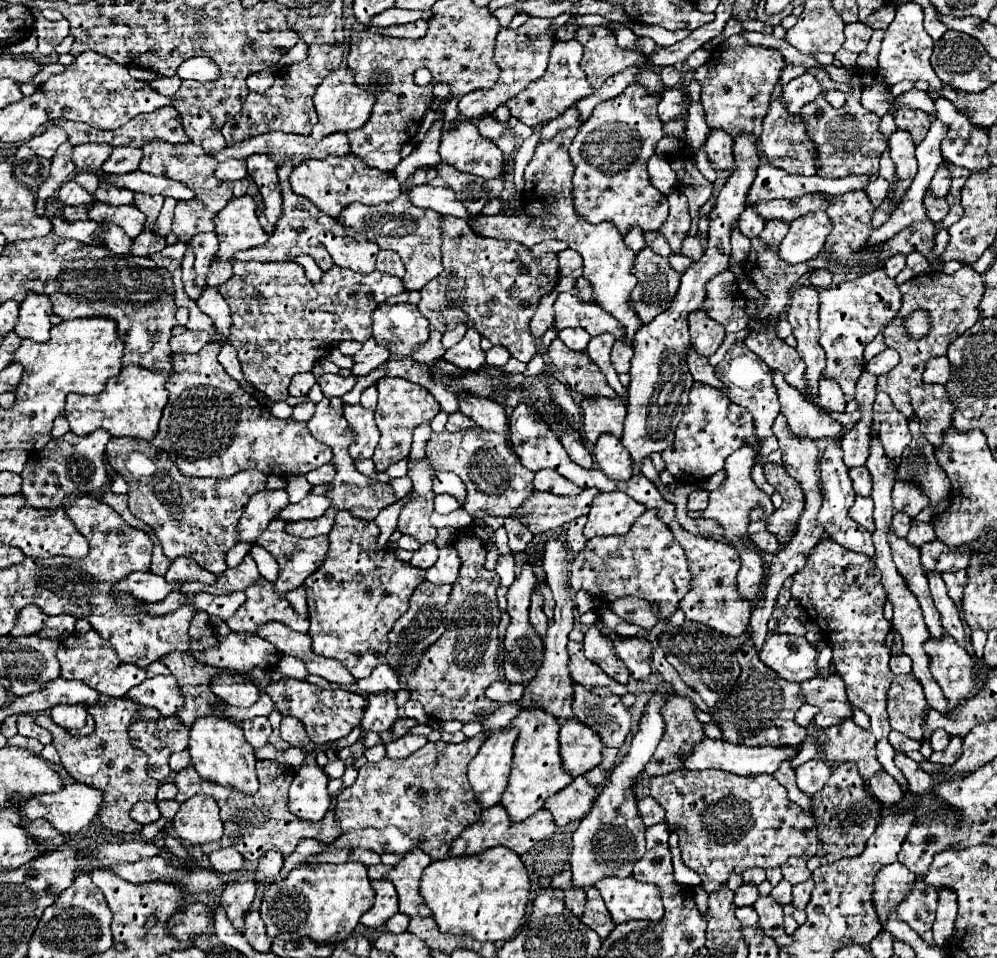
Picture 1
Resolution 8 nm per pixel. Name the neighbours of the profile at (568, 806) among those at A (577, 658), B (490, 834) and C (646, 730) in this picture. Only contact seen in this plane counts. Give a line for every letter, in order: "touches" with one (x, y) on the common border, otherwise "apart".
A: apart
B: touches (552, 815)
C: touches (590, 809)

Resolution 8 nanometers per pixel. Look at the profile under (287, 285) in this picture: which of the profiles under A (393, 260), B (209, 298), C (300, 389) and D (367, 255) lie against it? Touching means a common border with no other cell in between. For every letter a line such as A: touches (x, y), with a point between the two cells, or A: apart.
A: touches (389, 274)
B: touches (229, 309)
C: touches (292, 377)
D: touches (353, 270)

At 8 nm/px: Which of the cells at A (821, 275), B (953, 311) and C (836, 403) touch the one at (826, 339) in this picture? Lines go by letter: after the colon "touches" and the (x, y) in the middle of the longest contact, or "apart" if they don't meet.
A: touches (825, 288)
B: touches (897, 310)
C: touches (837, 385)

